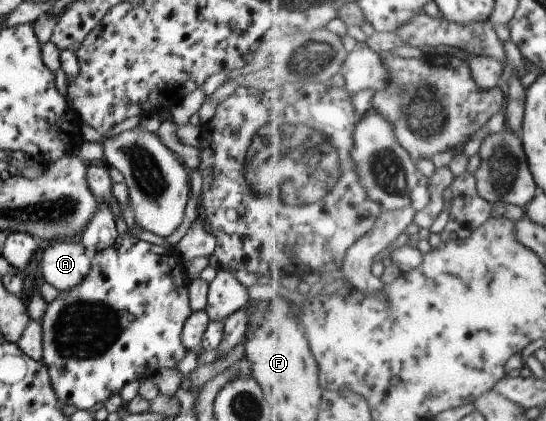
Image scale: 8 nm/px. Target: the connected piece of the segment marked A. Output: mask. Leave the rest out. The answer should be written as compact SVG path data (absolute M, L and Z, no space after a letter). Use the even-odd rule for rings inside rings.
M63 241L52 243L40 251L43 279L59 291L71 291L91 271L91 261L82 243Z

